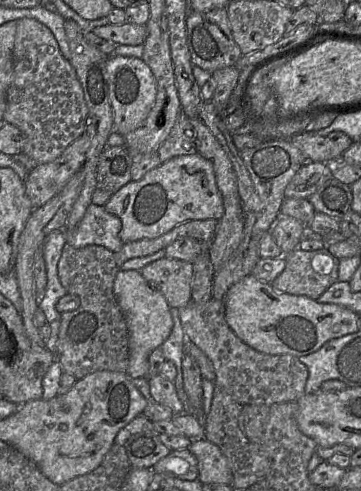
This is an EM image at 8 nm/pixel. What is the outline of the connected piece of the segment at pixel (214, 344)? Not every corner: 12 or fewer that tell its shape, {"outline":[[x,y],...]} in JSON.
{"outline":[[225,301],[179,309],[185,340],[214,384],[242,405],[297,401],[308,368],[259,352],[225,319]]}

